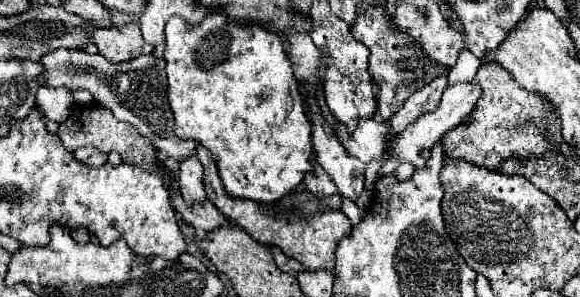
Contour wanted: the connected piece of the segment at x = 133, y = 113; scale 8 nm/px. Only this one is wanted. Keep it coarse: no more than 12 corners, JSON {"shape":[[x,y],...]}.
{"shape":[[84,50],[42,56],[40,86],[88,90],[98,106],[182,162],[164,60],[110,62]]}

